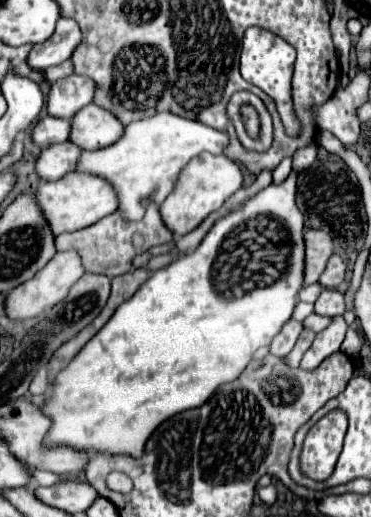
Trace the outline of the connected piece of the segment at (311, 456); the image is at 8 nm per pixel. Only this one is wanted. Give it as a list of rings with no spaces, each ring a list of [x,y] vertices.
[[[341,410],[325,414],[305,436],[301,450],[301,472],[313,480],[327,480],[341,454],[348,419]]]

